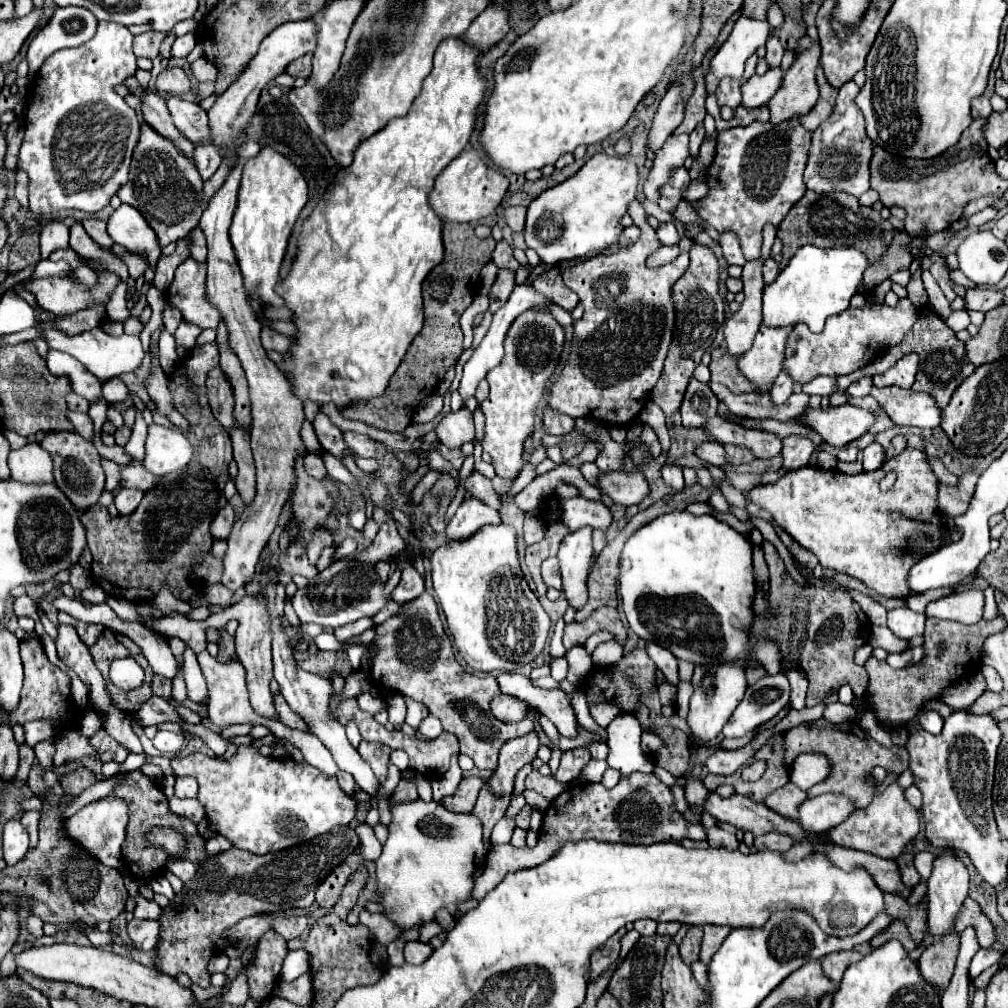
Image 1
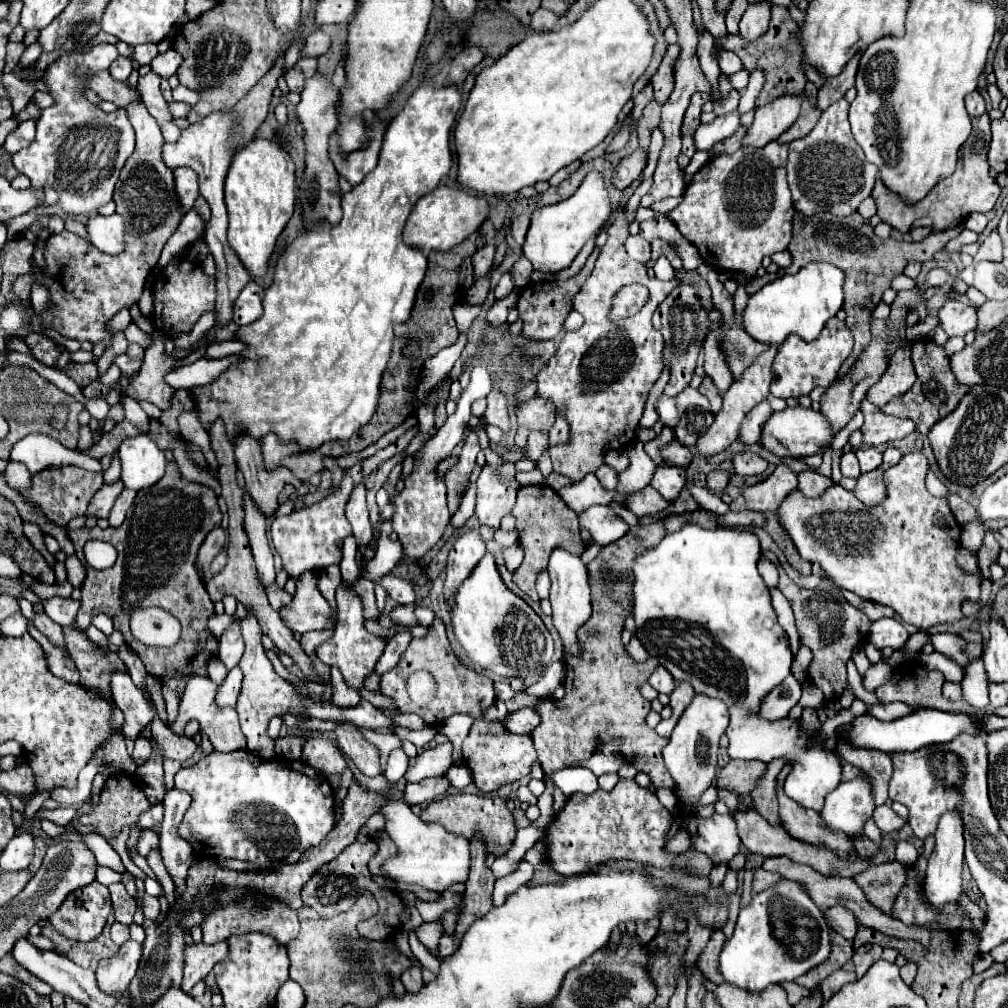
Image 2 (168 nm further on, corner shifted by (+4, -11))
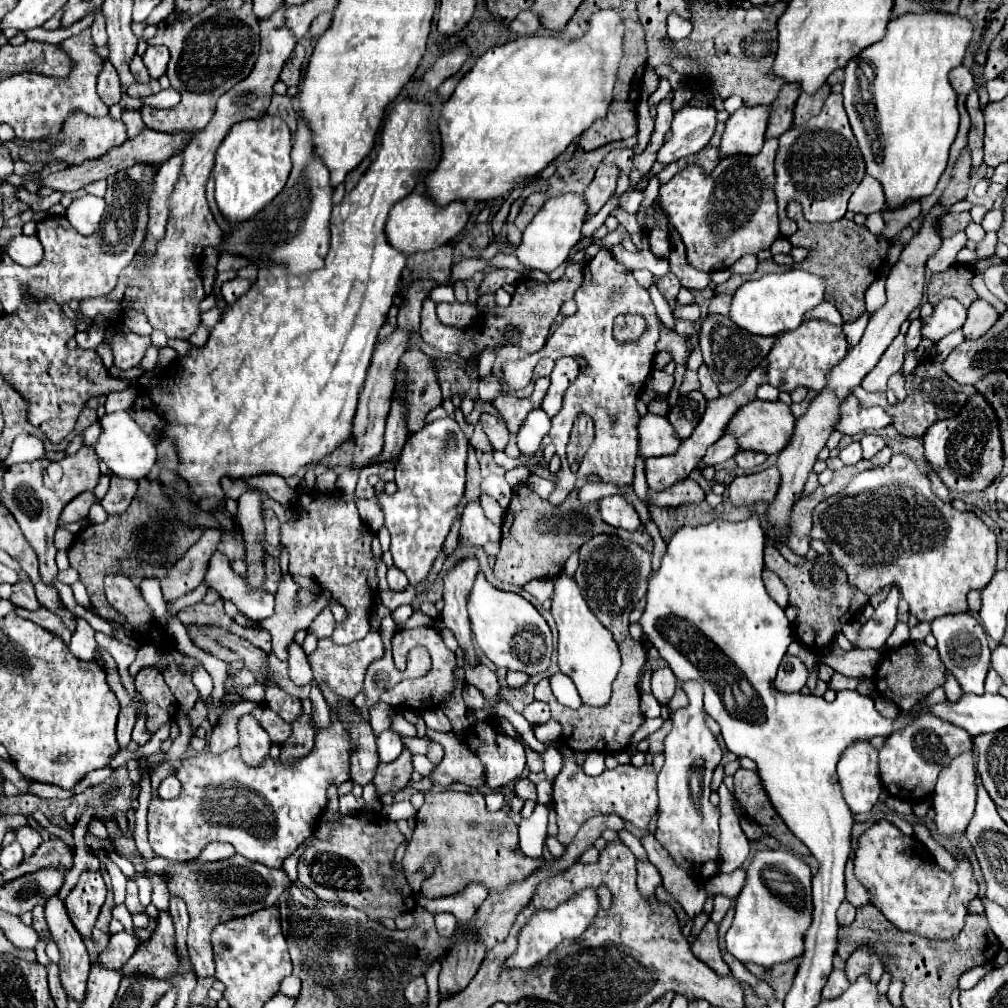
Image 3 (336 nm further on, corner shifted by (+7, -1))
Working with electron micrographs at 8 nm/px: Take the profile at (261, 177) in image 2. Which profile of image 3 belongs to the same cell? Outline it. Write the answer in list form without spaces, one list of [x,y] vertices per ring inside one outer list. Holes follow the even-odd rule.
[[[264,114],[262,118],[242,120],[230,128],[230,132],[216,150],[214,178],[216,204],[232,224],[252,218],[284,188],[292,166],[290,150],[290,130],[286,122],[278,116]]]

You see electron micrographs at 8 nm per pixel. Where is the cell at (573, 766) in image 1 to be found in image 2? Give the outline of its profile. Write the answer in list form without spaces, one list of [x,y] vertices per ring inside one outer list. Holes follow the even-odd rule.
[[[657,518],[649,526],[631,526],[623,538],[601,548],[599,556],[587,564],[593,614],[577,634],[581,652],[579,656],[565,658],[565,698],[543,698],[539,706],[541,724],[531,732],[545,774],[555,774],[565,766],[583,762],[591,758],[593,752],[601,750],[611,738],[623,736],[623,754],[637,772],[645,772],[653,780],[655,788],[675,790],[675,780],[671,778],[661,754],[669,740],[657,736],[657,732],[647,726],[645,718],[651,712],[651,702],[641,696],[641,684],[649,680],[659,662],[649,658],[639,664],[627,656],[621,644],[621,630],[625,618],[631,614],[631,564],[643,548],[657,544],[663,536],[665,518]],[[591,630],[595,630],[597,636],[587,636]]]

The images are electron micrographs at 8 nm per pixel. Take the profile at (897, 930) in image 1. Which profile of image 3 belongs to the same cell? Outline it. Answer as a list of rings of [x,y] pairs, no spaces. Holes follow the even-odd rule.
[[[862,946],[860,950],[856,950],[848,960],[846,960],[846,976],[850,982],[856,982],[858,976],[868,976],[874,982],[878,982],[882,976],[882,962],[876,954],[870,954],[866,946]]]

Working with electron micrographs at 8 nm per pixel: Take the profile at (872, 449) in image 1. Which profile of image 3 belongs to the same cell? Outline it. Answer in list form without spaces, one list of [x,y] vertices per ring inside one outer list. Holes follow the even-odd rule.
[[[866,434],[860,440],[860,444],[862,444],[862,450],[864,450],[864,460],[870,460],[876,452],[880,452],[886,446],[886,442],[876,434]]]

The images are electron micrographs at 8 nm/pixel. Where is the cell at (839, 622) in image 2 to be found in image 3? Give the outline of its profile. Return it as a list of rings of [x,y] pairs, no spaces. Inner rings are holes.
[[[766,546],[764,562],[766,568],[776,572],[790,590],[790,604],[798,606],[798,616],[794,620],[796,636],[798,640],[804,640],[814,652],[824,650],[826,644],[832,642],[836,632],[840,632],[842,626],[854,618],[854,614],[858,616],[860,608],[868,602],[866,594],[850,586],[846,572],[836,564],[832,554],[820,554],[814,560],[806,560],[802,566],[794,566],[776,548]]]

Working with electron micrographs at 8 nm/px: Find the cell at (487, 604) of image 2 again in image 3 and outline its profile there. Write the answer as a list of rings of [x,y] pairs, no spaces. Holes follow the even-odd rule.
[[[478,574],[474,588],[468,596],[468,612],[472,634],[478,648],[500,668],[526,672],[528,676],[546,672],[552,658],[552,632],[542,614],[520,594],[502,592]]]

